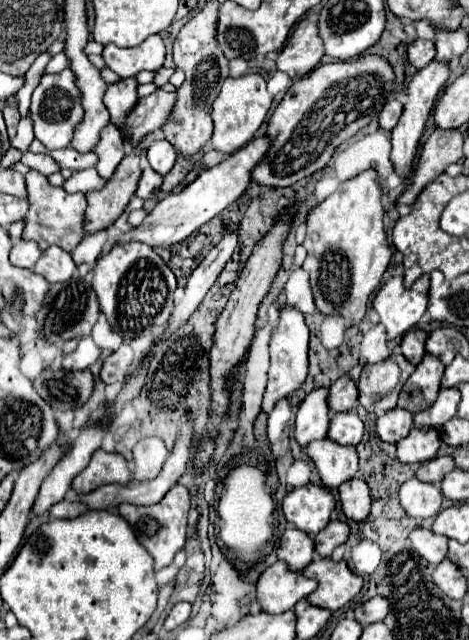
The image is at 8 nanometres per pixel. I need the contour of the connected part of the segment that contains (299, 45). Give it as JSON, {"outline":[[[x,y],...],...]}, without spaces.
{"outline":[[[313,17],[303,19],[289,37],[285,49],[279,53],[277,69],[287,73],[291,79],[299,79],[319,65],[323,53],[325,49],[317,35],[317,23]]]}

